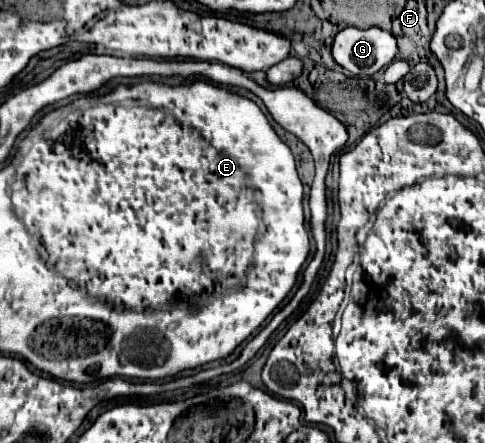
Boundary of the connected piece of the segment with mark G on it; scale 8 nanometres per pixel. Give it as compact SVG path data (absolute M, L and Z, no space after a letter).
M346 27L334 37L332 55L352 75L372 77L398 57L398 43L390 31L380 27Z

